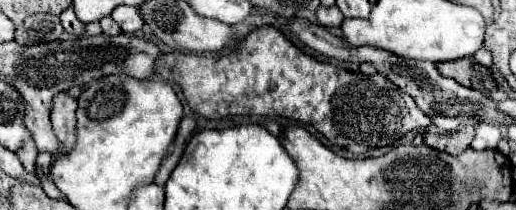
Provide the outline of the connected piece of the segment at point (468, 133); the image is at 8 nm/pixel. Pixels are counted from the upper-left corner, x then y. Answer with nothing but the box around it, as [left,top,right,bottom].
[424,126,474,154]

